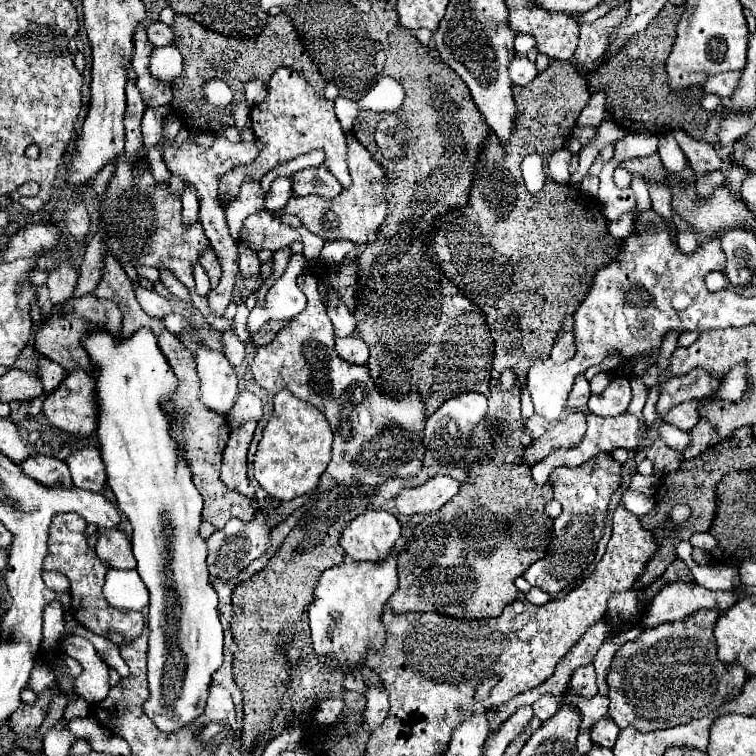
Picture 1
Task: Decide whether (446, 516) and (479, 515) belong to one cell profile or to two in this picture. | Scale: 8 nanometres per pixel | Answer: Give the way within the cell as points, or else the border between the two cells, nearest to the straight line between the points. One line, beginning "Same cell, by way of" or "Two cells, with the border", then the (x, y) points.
Same cell, by way of (454, 519)

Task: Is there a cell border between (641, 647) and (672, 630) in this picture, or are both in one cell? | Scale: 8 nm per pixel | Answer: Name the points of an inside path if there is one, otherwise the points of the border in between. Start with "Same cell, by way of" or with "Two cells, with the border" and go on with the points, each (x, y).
Same cell, by way of (648, 641)

